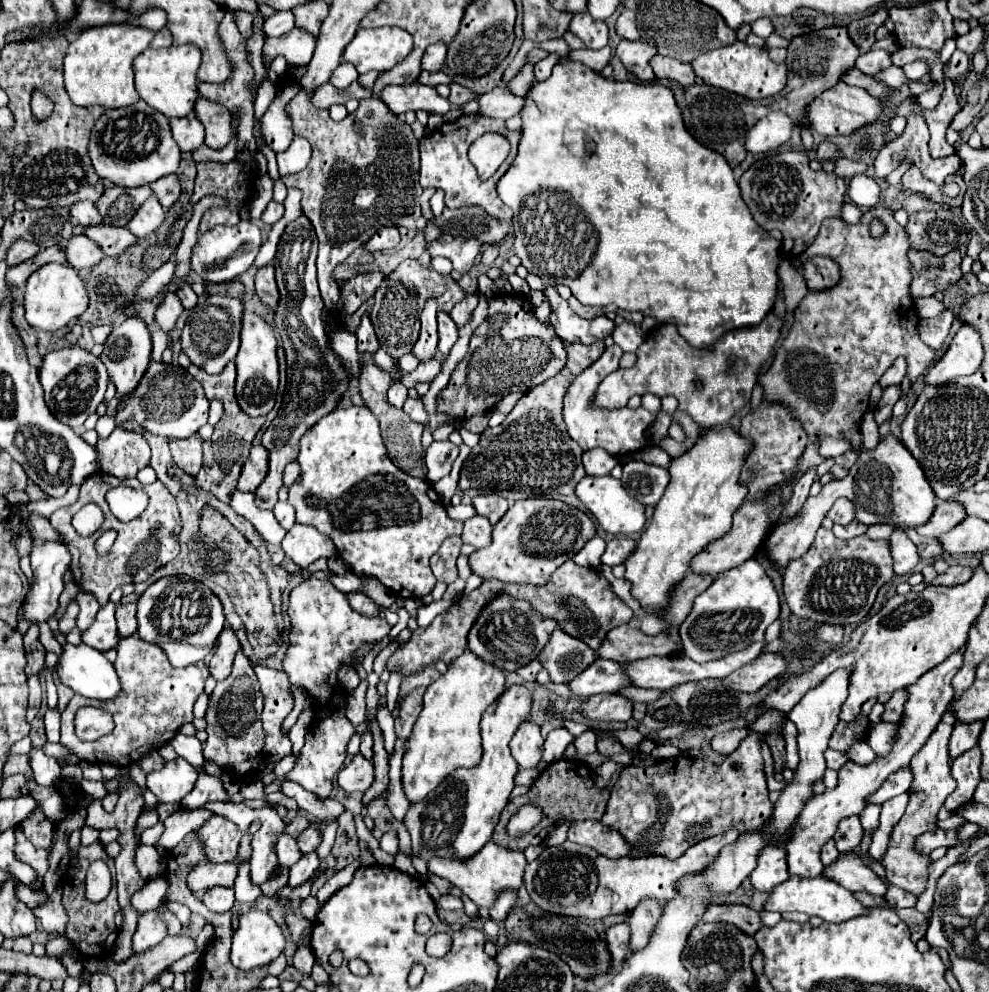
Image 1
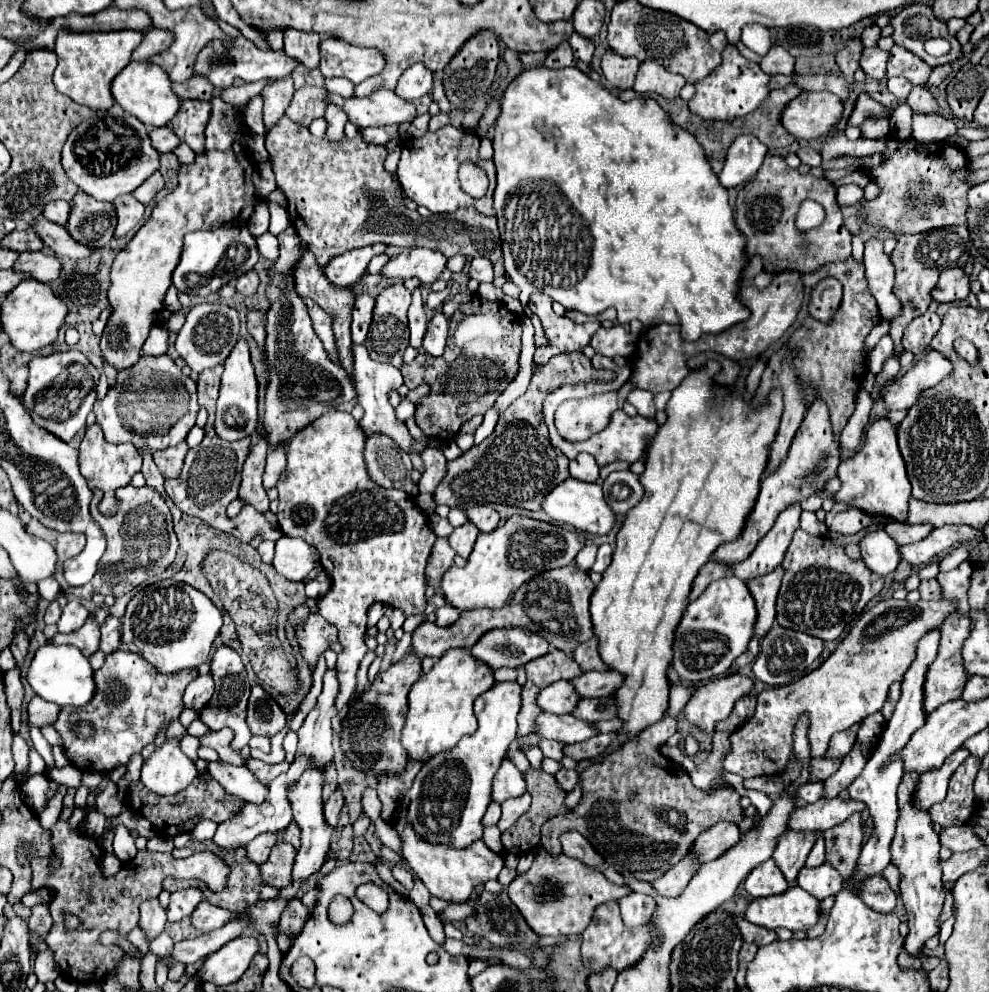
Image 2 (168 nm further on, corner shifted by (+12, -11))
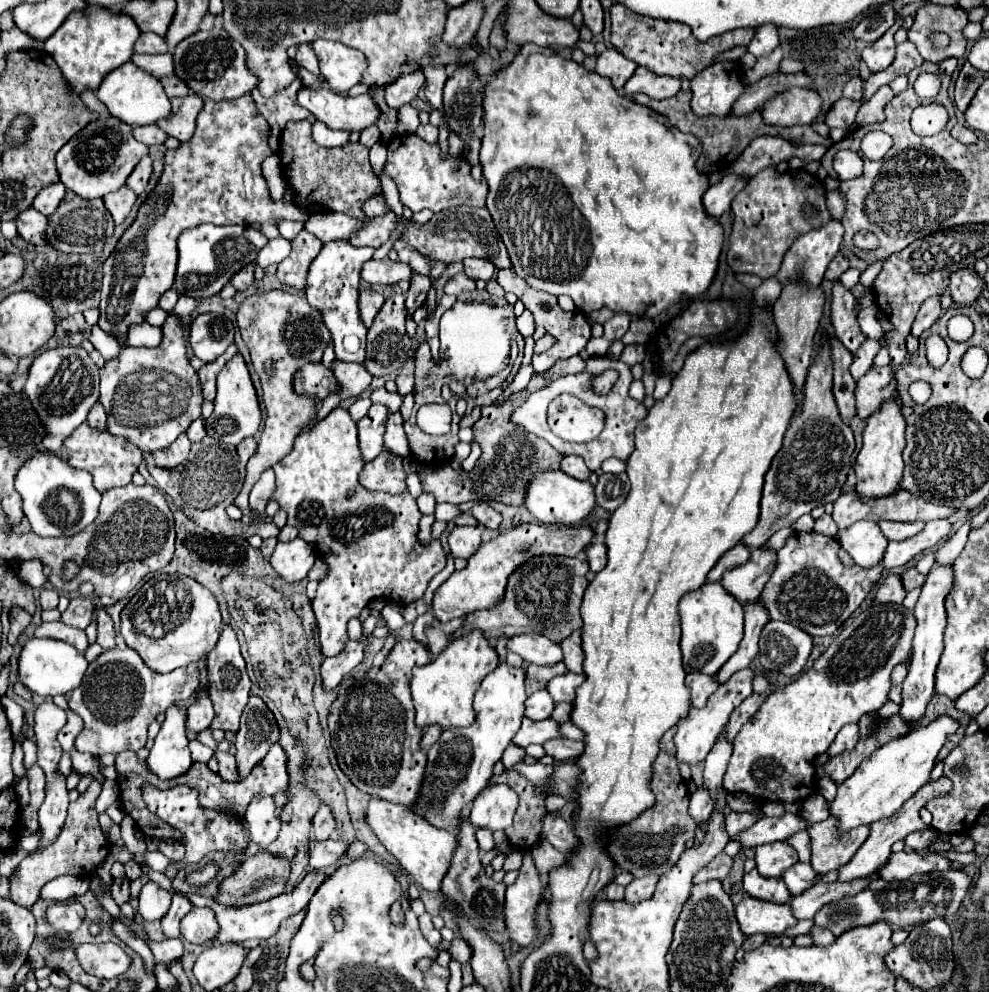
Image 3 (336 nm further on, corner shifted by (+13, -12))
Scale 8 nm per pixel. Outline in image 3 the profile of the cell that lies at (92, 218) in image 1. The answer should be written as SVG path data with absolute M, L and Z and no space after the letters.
M54 183L54 185L50 185L38 193L32 207L38 209L42 215L50 217L52 213L56 213L60 201L64 199L64 193L66 193L66 187L62 183Z

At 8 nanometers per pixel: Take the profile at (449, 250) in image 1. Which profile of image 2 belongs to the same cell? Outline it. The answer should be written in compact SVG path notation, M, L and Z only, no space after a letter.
M413 248L413 250L403 250L399 256L391 258L383 268L381 276L383 278L417 278L423 284L431 284L439 278L439 274L445 268L447 258L441 252L427 250L427 248Z

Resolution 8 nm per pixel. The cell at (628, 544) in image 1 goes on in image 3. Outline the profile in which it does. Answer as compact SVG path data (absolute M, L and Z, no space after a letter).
M594 541L594 543L588 547L586 555L588 555L590 571L598 573L598 571L602 571L602 569L606 567L606 561L608 561L608 559L606 559L606 545L604 545L602 541Z

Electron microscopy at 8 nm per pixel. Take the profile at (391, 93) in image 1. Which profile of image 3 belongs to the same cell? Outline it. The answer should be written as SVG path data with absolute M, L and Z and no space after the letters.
M302 87L298 91L298 103L306 107L318 121L324 121L330 129L342 129L348 133L360 133L362 129L376 125L382 113L380 105L370 93L346 97L328 87Z

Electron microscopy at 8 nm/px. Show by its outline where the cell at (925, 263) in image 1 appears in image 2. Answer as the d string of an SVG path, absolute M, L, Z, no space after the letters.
M947 268L941 272L939 284L933 290L933 300L937 302L957 302L965 300L971 292L971 278L963 272L963 268Z

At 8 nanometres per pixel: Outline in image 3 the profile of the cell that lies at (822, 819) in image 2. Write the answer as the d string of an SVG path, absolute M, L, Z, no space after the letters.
M784 813L780 817L760 817L756 825L746 829L736 837L736 841L742 843L742 847L758 847L772 841L784 841L792 833L808 831L808 821L802 815Z

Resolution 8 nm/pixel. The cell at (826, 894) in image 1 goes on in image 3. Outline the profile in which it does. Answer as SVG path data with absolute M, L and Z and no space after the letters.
M746 897L736 905L736 919L746 937L754 933L782 935L786 929L798 923L796 917L792 917L790 903L780 905L752 897Z

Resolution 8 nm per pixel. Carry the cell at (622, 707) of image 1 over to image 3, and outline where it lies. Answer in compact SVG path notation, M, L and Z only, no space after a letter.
M524 717L520 731L516 733L516 737L512 741L520 747L526 747L530 743L544 745L544 741L552 741L552 739L560 739L560 737L564 737L560 733L560 723L554 721L552 717L544 719L544 721L532 721L532 719Z

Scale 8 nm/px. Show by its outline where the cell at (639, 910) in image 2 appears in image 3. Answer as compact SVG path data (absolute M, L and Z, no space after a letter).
M648 875L648 877L642 877L642 879L634 879L634 881L626 887L624 901L632 903L632 905L642 903L642 901L648 901L648 899L654 895L656 881L658 881L658 877L654 877L654 875Z

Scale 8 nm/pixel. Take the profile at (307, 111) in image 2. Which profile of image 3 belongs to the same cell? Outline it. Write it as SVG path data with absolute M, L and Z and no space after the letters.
M296 79L290 87L286 87L282 93L278 93L274 97L262 97L258 89L252 89L256 107L262 113L262 117L268 121L272 135L278 137L288 121L302 121L302 119L310 117L308 109L300 107L296 101L300 87L302 87L302 83Z

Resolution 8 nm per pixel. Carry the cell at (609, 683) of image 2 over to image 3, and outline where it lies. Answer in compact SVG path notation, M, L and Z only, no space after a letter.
M566 673L566 675L558 675L548 683L548 693L552 695L554 701L568 701L572 703L576 699L576 689L584 683L584 673L576 675L576 673Z

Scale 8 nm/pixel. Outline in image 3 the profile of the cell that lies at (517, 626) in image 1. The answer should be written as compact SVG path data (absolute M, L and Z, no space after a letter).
M524 633L510 637L506 651L518 653L526 663L536 665L556 665L558 661L562 661L560 645L552 643L542 633Z

